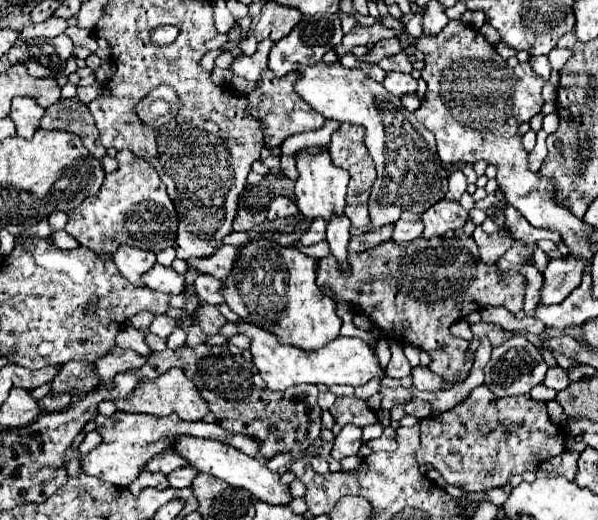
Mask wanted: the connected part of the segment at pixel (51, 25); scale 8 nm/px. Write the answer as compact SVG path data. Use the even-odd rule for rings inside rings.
M51 16L51 18L47 18L41 24L31 24L29 28L25 28L21 32L21 36L23 38L31 38L31 36L59 36L61 32L65 32L65 28L67 28L67 22L63 18Z

